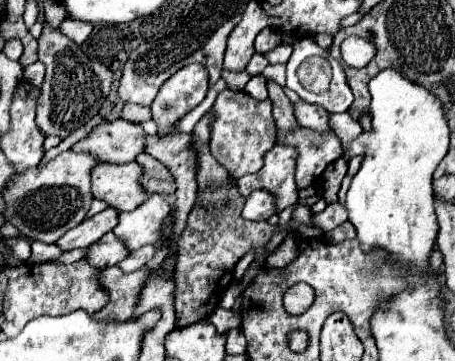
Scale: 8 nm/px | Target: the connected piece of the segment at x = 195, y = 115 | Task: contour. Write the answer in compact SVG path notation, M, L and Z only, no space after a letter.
M207 101L201 103L197 109L193 109L189 115L185 115L185 119L179 121L177 131L171 137L165 137L165 139L157 139L157 135L147 135L145 137L145 151L149 155L153 155L155 159L159 159L161 163L165 163L169 167L169 171L173 171L173 177L175 177L175 183L177 183L177 191L175 191L177 221L175 221L175 227L173 227L173 247L177 247L177 237L185 229L187 213L193 209L195 199L197 199L197 151L191 149L191 147L193 147L193 127L205 111L209 111Z

